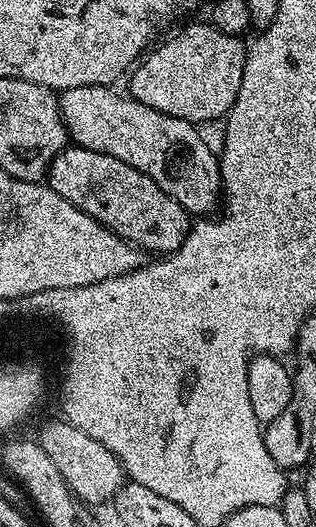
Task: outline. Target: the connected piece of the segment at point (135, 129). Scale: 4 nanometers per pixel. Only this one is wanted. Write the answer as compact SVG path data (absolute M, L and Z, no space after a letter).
M105 84L96 86L76 86L75 88L61 89L58 96L58 111L62 113L62 124L66 128L67 137L77 147L96 150L108 154L112 158L120 158L120 162L128 162L140 174L152 178L164 194L171 196L185 212L202 218L219 207L222 196L222 169L219 157L202 141L202 136L197 127L189 120L172 118L160 110L152 110L152 106L144 106L144 102L134 99L129 94L121 96L113 92L113 87Z

